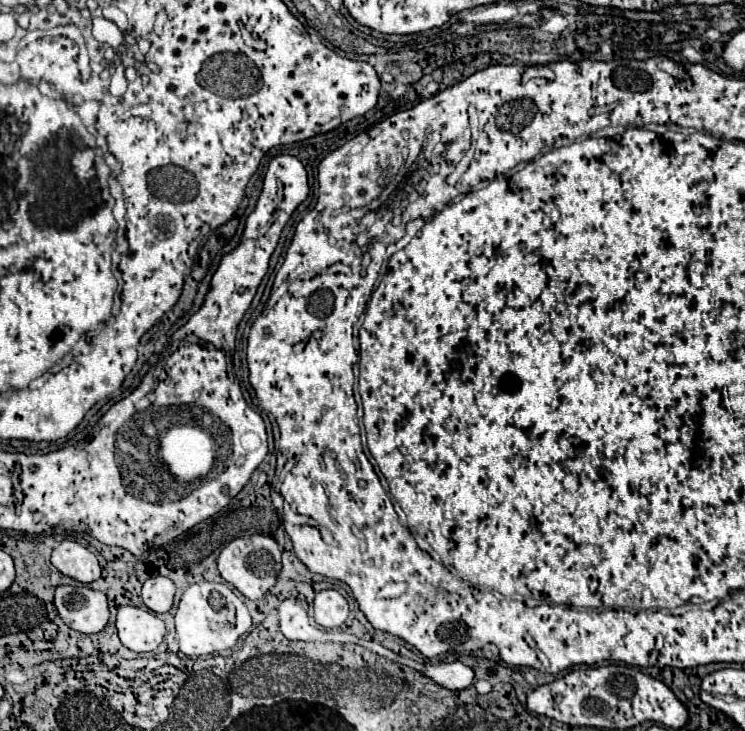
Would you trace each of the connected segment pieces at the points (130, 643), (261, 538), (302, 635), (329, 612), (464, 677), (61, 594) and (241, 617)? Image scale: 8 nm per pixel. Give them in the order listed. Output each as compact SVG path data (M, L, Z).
M122 607L116 616L116 629L124 647L136 653L158 649L166 633L164 623L156 613L140 607Z
M258 533L252 537L240 537L230 541L218 557L220 575L248 599L262 599L274 587L280 569L282 569L282 561L280 561L278 543L272 537Z
M290 599L280 603L278 615L280 615L280 631L290 641L322 641L322 643L326 643L326 641L332 641L332 643L354 641L354 637L348 633L324 631L324 629L314 627L308 619L306 609Z
M320 591L314 599L314 621L326 629L336 629L348 619L348 601L338 591Z
M460 661L442 663L442 665L422 663L422 665L418 665L418 671L424 673L426 677L430 677L440 687L450 689L450 691L462 691L474 683L474 669Z
M60 585L54 607L62 621L80 633L100 633L108 623L106 595L84 585Z
M194 583L180 597L176 609L176 637L184 655L202 657L214 651L232 649L250 627L252 619L246 605L224 583Z

